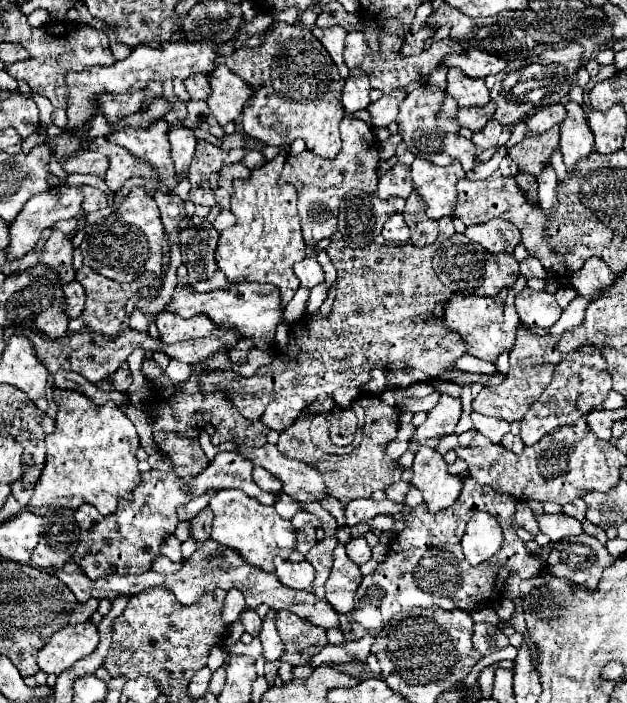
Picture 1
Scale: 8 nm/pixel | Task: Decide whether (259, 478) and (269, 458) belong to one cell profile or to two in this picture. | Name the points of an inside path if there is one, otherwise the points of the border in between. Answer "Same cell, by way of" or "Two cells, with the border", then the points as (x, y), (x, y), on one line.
Two cells, with the border (255, 466), (263, 467), (267, 472), (272, 473), (272, 475), (275, 475), (282, 481), (283, 495)

